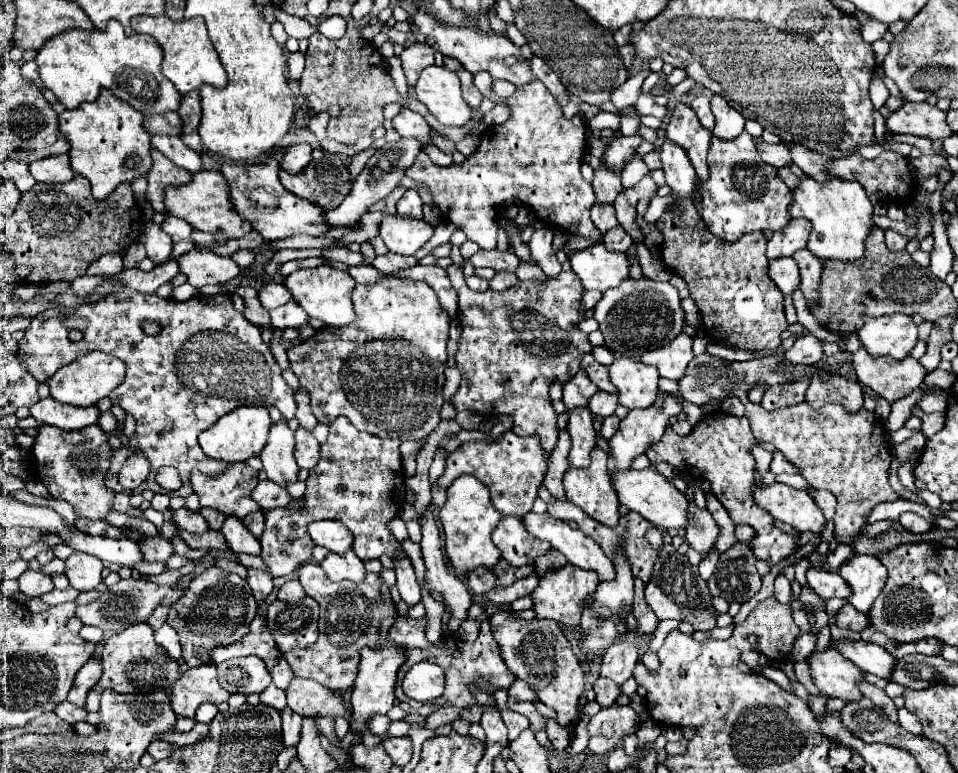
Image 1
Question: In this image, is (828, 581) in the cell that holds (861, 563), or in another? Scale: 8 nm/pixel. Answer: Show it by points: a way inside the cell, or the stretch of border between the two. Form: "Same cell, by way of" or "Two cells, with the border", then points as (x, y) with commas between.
Two cells, with the border (839, 573), (843, 577), (843, 580), (847, 582), (847, 584), (852, 588), (852, 596), (847, 600)

